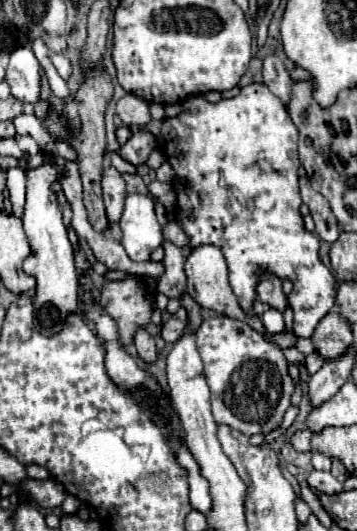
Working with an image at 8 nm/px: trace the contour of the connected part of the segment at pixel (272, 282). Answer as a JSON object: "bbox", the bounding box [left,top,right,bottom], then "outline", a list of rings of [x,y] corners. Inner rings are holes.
{"bbox":[257,270,287,312],"outline":[[[257,270],[257,298],[265,300],[271,308],[283,312],[287,306],[287,298],[281,290],[281,278],[267,270]]]}

